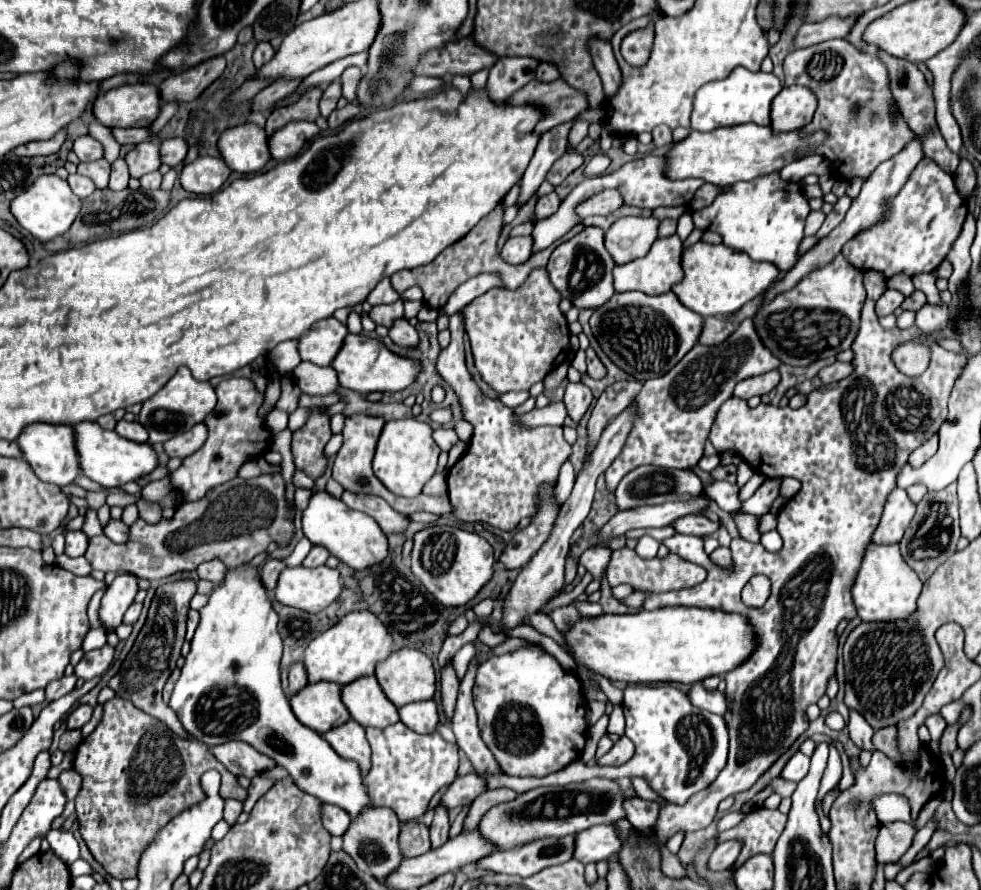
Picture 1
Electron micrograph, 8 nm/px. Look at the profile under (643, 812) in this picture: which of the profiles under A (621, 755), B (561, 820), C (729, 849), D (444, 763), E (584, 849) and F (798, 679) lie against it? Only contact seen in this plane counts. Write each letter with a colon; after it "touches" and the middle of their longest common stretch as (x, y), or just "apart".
A: apart
B: touches (624, 808)
C: apart
D: apart
E: apart
F: touches (642, 829)

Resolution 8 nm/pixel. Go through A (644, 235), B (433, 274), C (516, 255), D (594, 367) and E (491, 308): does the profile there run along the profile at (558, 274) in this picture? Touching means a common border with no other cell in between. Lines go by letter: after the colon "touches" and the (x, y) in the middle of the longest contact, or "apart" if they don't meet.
A: touches (607, 250)
B: touches (562, 243)
C: apart
D: apart
E: touches (553, 284)

